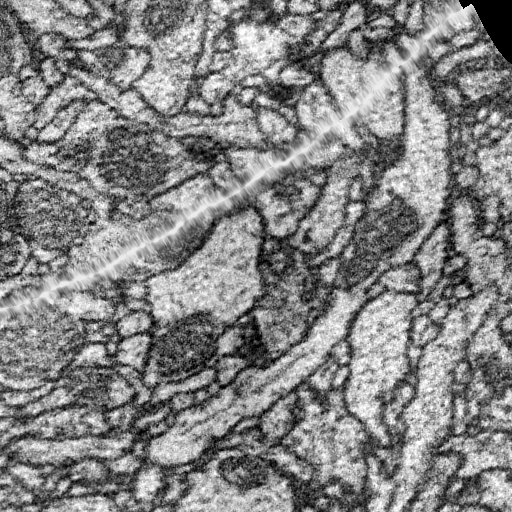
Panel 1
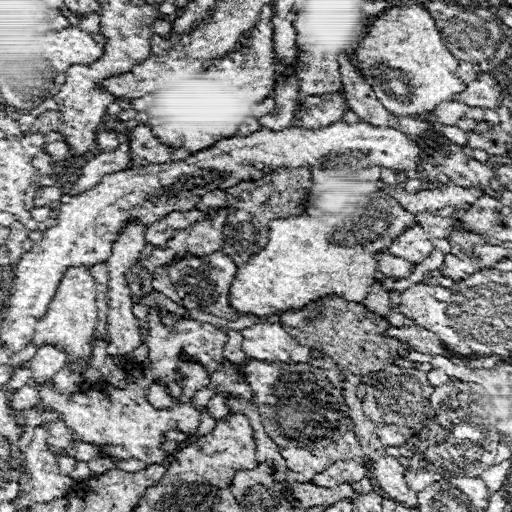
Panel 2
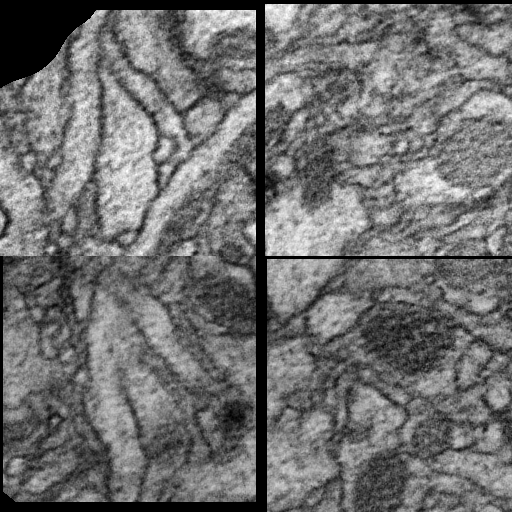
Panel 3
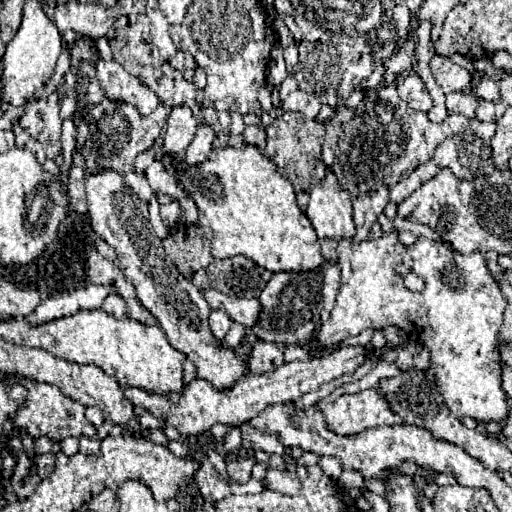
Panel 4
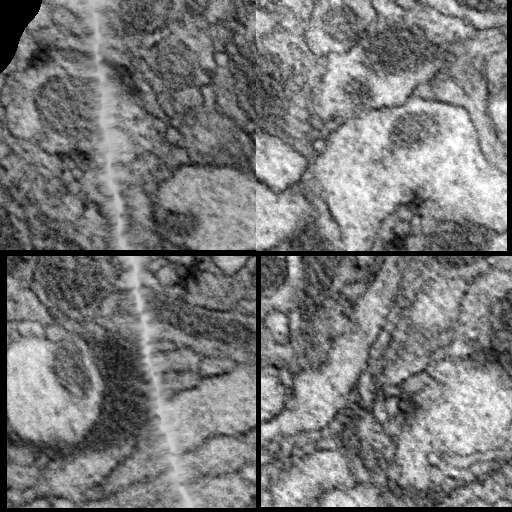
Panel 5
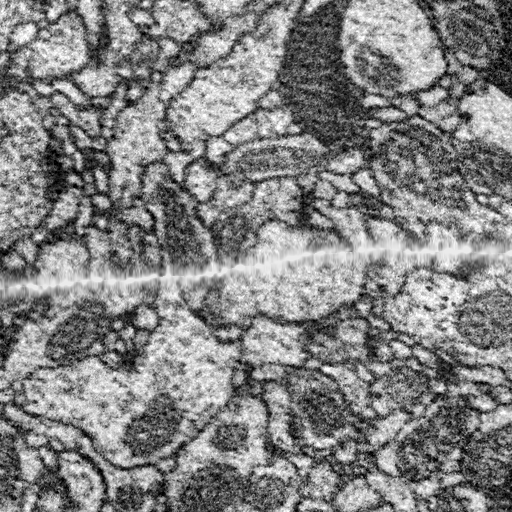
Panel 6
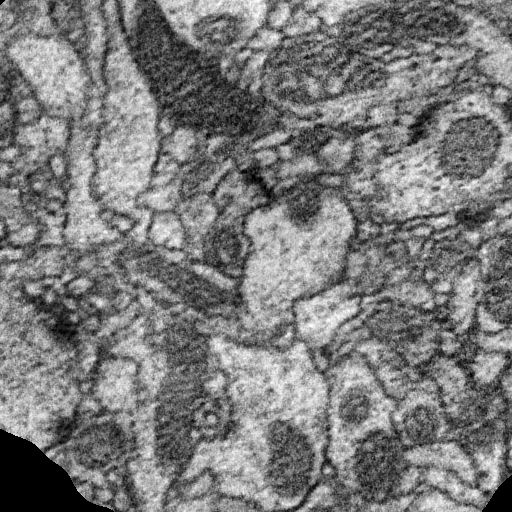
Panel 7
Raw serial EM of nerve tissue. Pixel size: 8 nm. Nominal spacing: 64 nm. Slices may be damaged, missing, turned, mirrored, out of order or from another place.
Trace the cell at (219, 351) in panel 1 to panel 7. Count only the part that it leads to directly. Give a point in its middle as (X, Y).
(264, 158)

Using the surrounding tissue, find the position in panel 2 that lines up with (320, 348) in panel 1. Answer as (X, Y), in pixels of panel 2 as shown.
(261, 144)

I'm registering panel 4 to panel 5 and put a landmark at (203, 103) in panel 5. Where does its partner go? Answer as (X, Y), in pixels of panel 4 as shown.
(313, 117)

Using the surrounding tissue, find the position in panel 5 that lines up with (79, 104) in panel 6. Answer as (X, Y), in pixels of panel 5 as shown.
(355, 454)

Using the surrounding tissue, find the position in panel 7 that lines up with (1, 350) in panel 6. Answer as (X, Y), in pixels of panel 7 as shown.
(127, 502)

